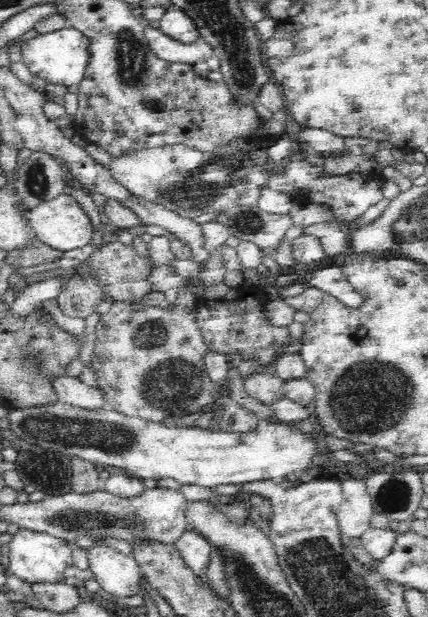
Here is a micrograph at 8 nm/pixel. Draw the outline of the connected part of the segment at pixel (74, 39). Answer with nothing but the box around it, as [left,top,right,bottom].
[21,26,91,86]

